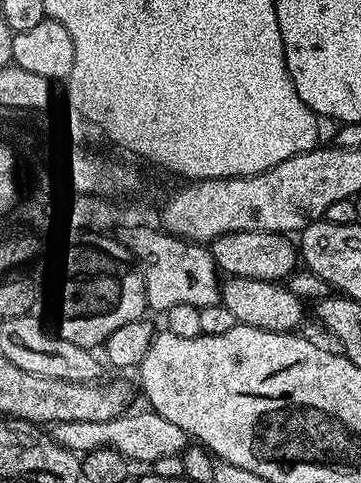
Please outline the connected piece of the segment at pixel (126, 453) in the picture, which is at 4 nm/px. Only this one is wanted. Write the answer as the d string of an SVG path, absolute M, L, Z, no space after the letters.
M149 409L138 411L135 415L133 413L117 415L115 419L108 421L64 421L53 424L48 434L68 451L89 453L109 449L131 464L151 465L158 458L164 458L166 455L177 456L188 446L187 433L184 429L180 429L180 425L172 425L172 421L164 421L164 417Z

